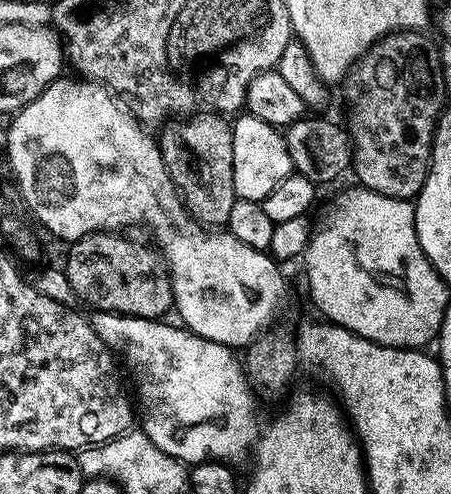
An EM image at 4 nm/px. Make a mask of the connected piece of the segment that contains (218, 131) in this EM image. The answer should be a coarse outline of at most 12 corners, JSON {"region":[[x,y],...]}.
{"region":[[213,112],[158,133],[171,181],[204,226],[237,199],[231,124]]}

